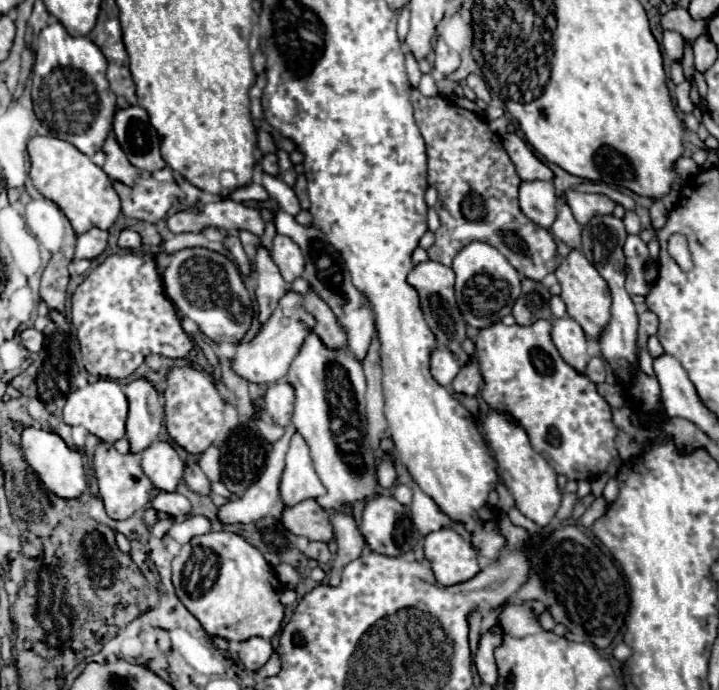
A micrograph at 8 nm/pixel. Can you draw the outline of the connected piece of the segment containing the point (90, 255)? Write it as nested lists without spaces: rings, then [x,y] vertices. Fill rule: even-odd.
[[[89,229],[87,233],[79,235],[75,247],[75,259],[95,259],[105,251],[107,239],[109,239],[109,231],[103,229]]]

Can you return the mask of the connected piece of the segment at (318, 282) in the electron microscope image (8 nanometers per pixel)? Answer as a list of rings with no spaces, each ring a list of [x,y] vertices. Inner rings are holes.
[[[279,211],[275,215],[275,227],[277,227],[277,233],[291,237],[301,247],[303,257],[305,257],[303,277],[307,277],[307,281],[311,283],[315,293],[331,307],[331,311],[335,313],[339,325],[345,329],[347,349],[353,353],[353,357],[357,361],[363,361],[367,357],[367,351],[369,351],[369,345],[371,345],[371,339],[373,339],[373,333],[375,333],[375,323],[373,323],[375,319],[373,319],[373,311],[371,311],[369,301],[353,287],[351,275],[349,275],[347,267],[343,265],[343,259],[339,257],[339,253],[335,249],[331,249],[329,241],[325,239],[325,235],[317,227],[299,225],[285,211]]]

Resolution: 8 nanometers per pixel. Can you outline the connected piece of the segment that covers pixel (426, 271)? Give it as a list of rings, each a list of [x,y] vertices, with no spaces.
[[[425,261],[419,263],[417,267],[413,267],[413,271],[407,277],[409,285],[415,287],[419,291],[421,297],[421,309],[425,313],[425,319],[431,327],[431,331],[435,333],[439,347],[445,347],[449,351],[453,351],[455,355],[461,353],[461,343],[465,341],[465,329],[467,323],[461,317],[461,311],[457,309],[457,301],[455,301],[455,293],[453,293],[453,285],[455,285],[455,273],[451,267],[437,263],[437,261]]]

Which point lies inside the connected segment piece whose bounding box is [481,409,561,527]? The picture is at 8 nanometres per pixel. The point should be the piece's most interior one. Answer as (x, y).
(533, 484)

